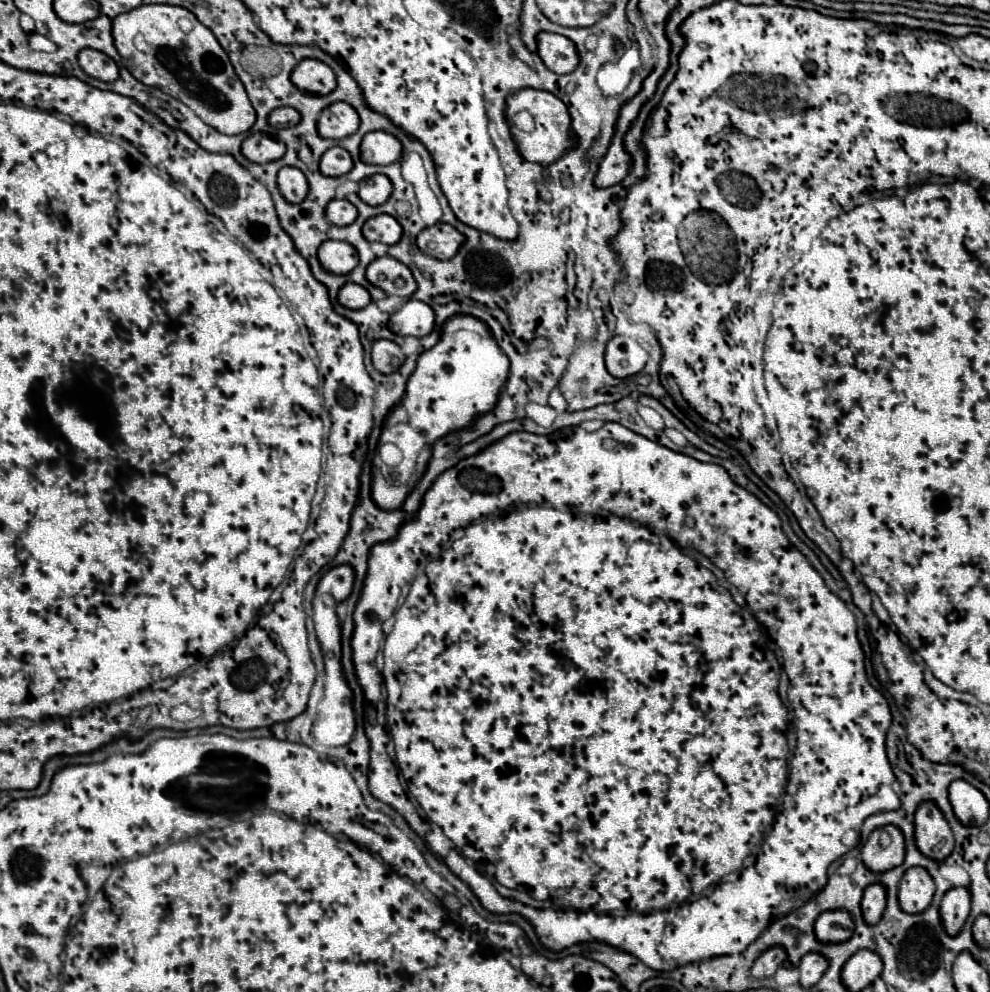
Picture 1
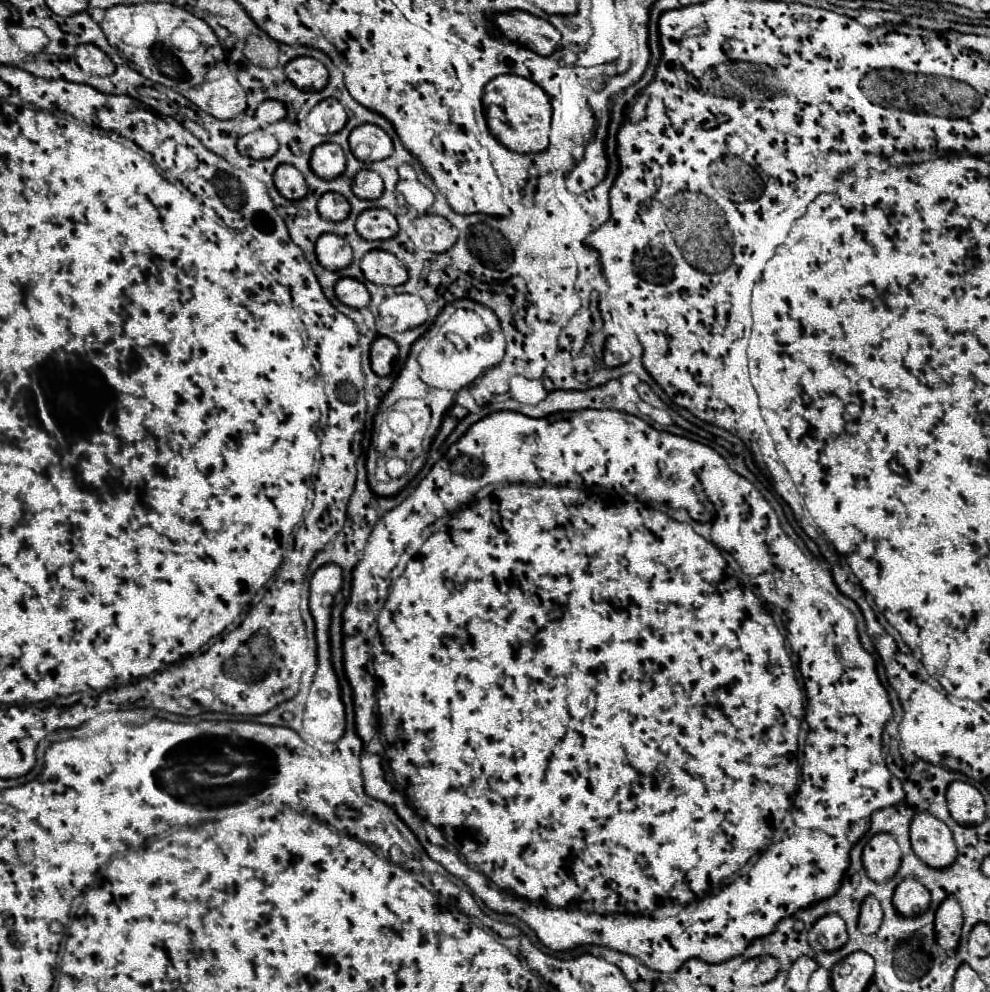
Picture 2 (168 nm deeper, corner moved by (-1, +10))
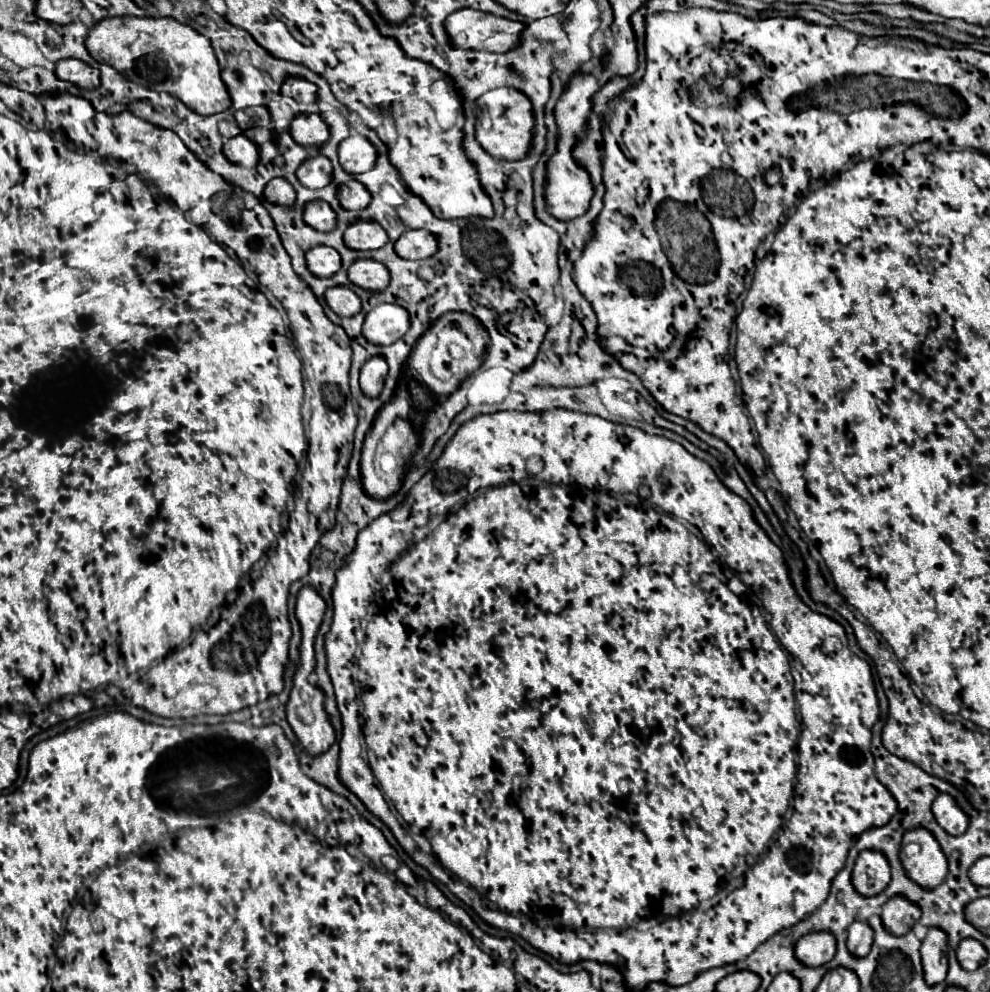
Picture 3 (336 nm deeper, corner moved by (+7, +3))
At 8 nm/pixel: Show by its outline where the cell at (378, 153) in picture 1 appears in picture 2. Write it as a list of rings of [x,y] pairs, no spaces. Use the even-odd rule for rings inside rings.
[[[363,123],[351,133],[351,149],[353,153],[369,163],[387,159],[393,155],[393,141],[385,129],[375,123]]]

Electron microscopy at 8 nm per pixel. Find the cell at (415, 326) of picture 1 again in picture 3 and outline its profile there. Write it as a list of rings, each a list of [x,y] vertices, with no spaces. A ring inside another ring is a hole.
[[[379,304],[365,316],[363,336],[369,344],[389,346],[409,330],[407,310],[397,304]]]

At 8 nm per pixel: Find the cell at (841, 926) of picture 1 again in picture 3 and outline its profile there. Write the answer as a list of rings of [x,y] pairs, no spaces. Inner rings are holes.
[[[817,932],[809,934],[797,940],[795,944],[795,956],[801,964],[809,968],[819,968],[827,964],[835,956],[835,938],[829,932]],[[819,964],[819,966],[811,966]]]

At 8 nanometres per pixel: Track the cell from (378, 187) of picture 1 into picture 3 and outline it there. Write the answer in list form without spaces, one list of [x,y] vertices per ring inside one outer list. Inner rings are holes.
[[[349,180],[347,184],[341,184],[337,188],[337,198],[345,210],[363,210],[371,202],[371,194],[357,180]]]

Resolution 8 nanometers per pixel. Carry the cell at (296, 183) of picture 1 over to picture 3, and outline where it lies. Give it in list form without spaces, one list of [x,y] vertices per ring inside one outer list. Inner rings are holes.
[[[273,178],[265,190],[263,196],[267,202],[271,204],[279,204],[279,206],[291,206],[295,202],[295,190],[291,188],[291,184],[283,178]]]

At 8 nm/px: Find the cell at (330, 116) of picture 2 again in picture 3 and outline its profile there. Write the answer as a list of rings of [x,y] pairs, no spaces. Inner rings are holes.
[[[299,114],[291,122],[289,134],[303,148],[321,148],[329,140],[329,128],[319,114]]]

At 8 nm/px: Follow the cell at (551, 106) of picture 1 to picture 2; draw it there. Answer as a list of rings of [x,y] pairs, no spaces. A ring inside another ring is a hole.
[[[515,73],[499,75],[487,85],[487,103],[499,105],[505,111],[505,119],[509,123],[499,133],[499,137],[507,147],[511,147],[519,153],[539,153],[549,147],[553,105],[551,105],[549,95],[545,93],[545,89],[541,89],[541,85],[537,85],[535,81],[531,81],[527,77],[515,75]]]

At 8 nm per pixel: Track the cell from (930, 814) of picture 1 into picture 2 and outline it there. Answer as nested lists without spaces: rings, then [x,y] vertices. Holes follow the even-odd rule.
[[[915,813],[911,821],[911,843],[915,853],[933,867],[945,867],[957,857],[953,833],[933,813]]]

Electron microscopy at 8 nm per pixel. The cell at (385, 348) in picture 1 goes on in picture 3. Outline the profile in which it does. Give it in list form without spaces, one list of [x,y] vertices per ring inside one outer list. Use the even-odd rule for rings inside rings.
[[[373,356],[371,360],[367,360],[363,364],[361,376],[359,376],[359,384],[361,384],[361,390],[365,392],[365,396],[377,398],[383,390],[385,376],[387,376],[387,362],[381,356]]]

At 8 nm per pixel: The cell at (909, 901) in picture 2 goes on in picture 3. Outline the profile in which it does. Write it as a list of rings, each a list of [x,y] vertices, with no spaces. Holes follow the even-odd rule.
[[[893,896],[881,906],[881,922],[891,936],[905,936],[919,916],[919,908],[901,896]]]

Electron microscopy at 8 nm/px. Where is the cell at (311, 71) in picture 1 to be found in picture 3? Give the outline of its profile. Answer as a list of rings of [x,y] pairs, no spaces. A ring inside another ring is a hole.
[[[287,78],[281,86],[281,94],[283,96],[289,96],[297,102],[315,102],[315,92],[317,92],[317,86],[303,80],[303,78]]]

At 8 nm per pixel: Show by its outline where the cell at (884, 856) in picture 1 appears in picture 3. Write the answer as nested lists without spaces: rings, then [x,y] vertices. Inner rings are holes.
[[[875,850],[859,852],[859,858],[851,874],[851,882],[861,896],[881,894],[887,888],[889,880],[891,880],[889,862],[881,852]]]

